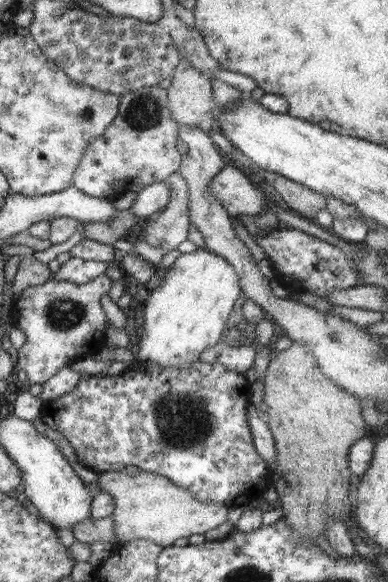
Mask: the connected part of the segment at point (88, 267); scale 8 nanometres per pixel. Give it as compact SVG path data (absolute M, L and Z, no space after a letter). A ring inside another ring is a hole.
M71 257L65 263L61 264L57 273L57 280L71 281L75 284L87 284L94 278L101 276L107 272L107 268L112 264L118 264L115 260L109 262L99 262L96 260L83 260L75 257Z

